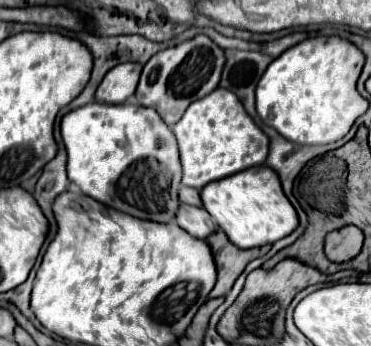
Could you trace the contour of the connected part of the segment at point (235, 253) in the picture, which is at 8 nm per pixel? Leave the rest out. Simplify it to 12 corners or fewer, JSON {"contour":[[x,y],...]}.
{"contour":[[221,230],[207,236],[217,282],[209,298],[225,296],[251,260],[271,246],[241,250]]}

